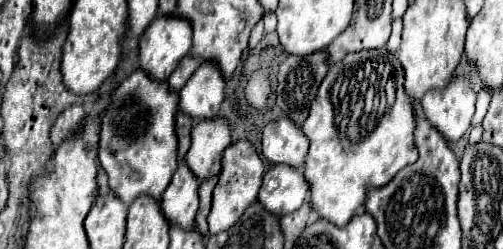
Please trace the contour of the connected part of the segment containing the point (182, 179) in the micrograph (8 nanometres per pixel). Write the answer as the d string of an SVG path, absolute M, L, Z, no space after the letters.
M182 162L160 200L162 214L172 226L180 226L184 230L194 228L194 216L198 210L198 186L200 182Z

